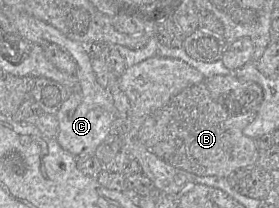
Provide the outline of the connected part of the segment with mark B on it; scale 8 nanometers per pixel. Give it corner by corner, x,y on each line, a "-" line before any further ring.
203,82
184,89
148,116
137,138
150,152
173,167
197,176
228,178
238,169
258,166
256,140
243,133
256,113
256,110
241,114
228,111
211,97

